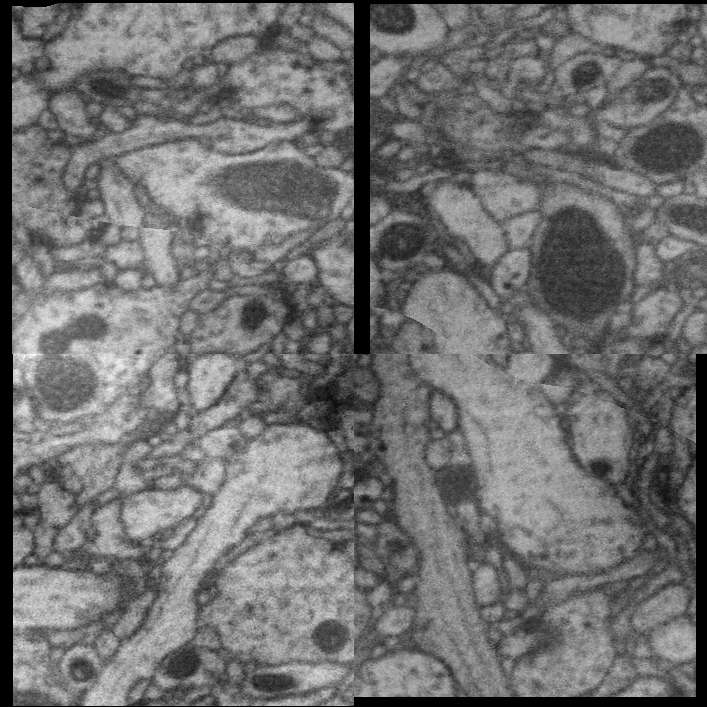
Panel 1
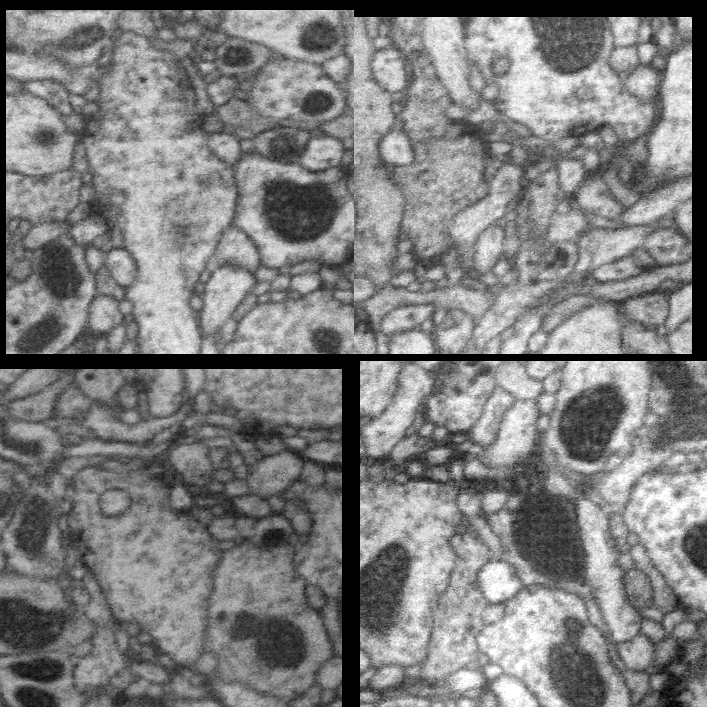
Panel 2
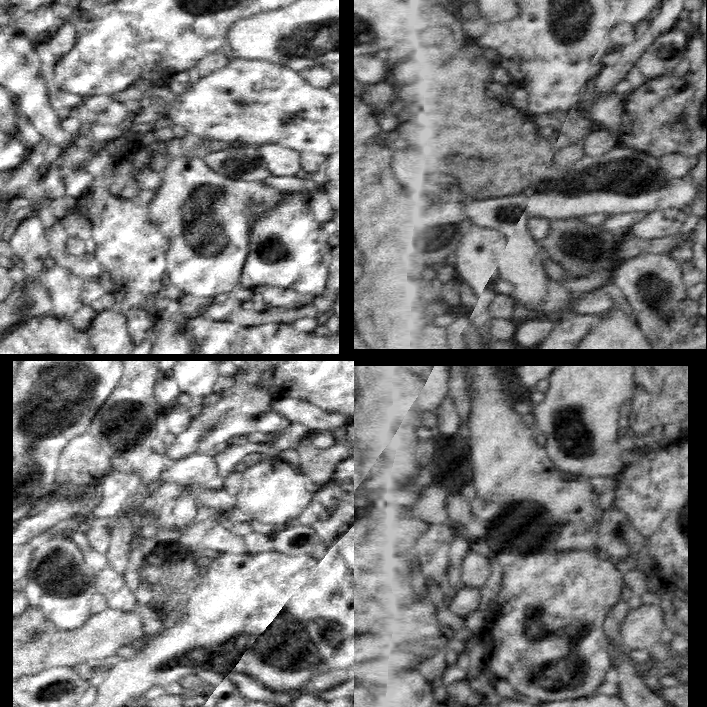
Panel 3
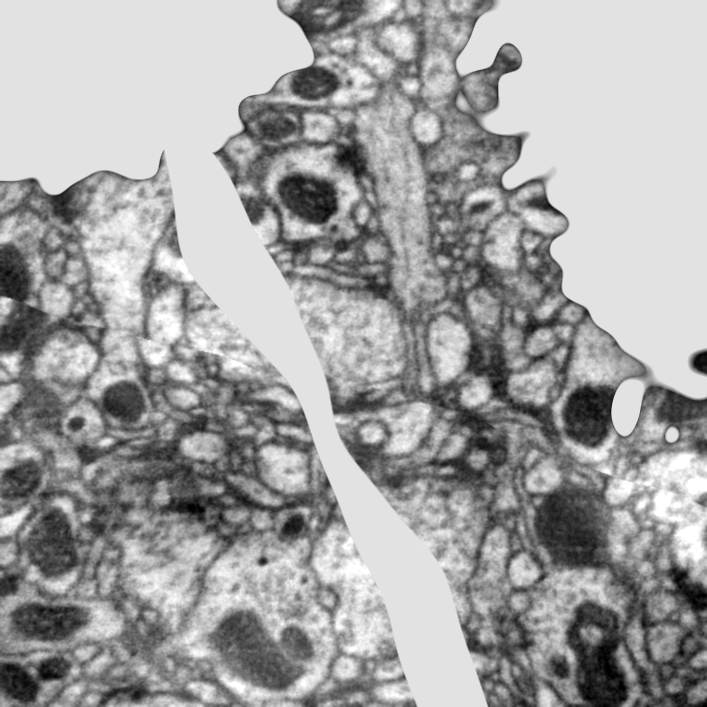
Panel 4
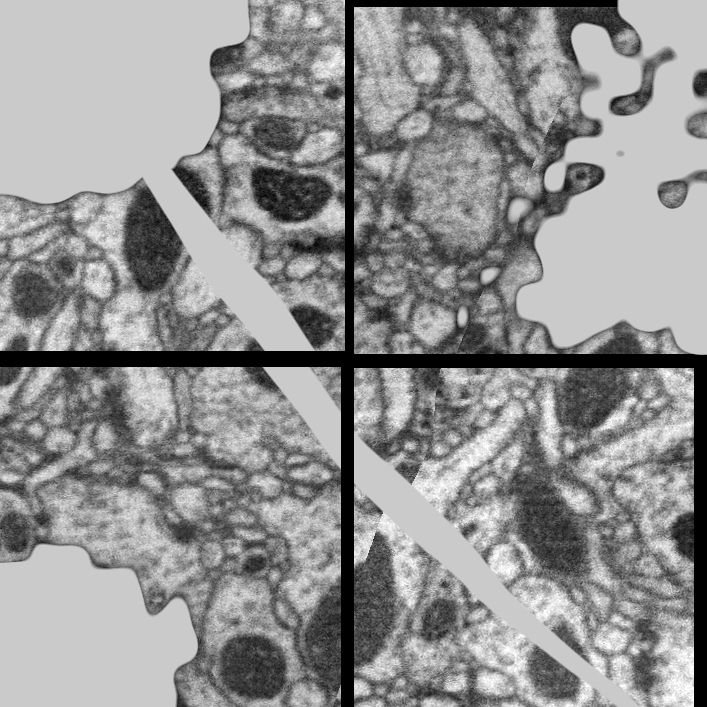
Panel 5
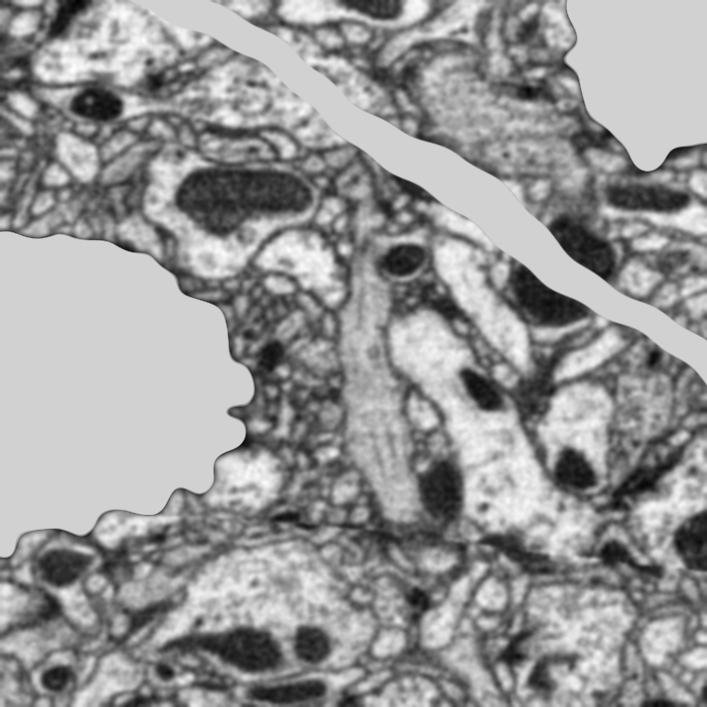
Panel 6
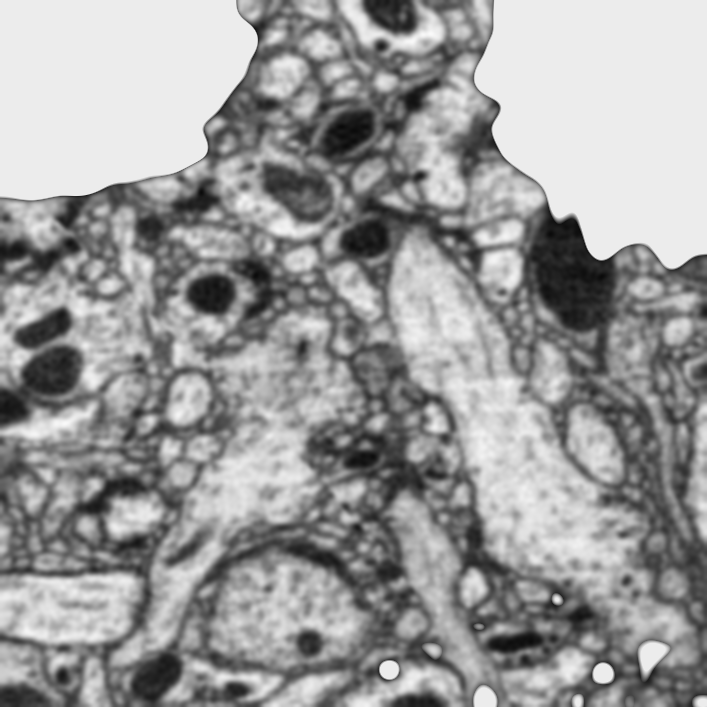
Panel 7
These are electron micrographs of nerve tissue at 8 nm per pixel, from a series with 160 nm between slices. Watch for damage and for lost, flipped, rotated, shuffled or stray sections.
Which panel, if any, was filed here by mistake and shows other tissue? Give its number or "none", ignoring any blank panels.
none

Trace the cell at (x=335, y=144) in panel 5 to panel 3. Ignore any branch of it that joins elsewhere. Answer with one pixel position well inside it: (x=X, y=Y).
(x=281, y=161)

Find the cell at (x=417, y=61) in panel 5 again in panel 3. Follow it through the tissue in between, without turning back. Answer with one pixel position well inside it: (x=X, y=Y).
(x=365, y=69)

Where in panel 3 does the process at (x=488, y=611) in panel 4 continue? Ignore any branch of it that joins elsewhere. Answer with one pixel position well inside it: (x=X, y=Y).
(x=435, y=543)

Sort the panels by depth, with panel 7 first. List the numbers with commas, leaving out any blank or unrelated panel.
7, 1, 6, 3, 4, 2, 5

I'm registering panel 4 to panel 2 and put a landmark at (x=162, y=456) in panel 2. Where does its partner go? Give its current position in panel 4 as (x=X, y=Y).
(x=183, y=447)

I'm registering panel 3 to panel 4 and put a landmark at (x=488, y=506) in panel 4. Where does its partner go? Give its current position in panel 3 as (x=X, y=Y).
(x=436, y=505)

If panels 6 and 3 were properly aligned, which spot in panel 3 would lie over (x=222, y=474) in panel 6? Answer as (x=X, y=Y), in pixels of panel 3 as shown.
(x=248, y=490)

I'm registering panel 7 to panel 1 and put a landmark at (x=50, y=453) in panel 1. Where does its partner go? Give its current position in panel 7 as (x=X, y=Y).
(x=31, y=458)

